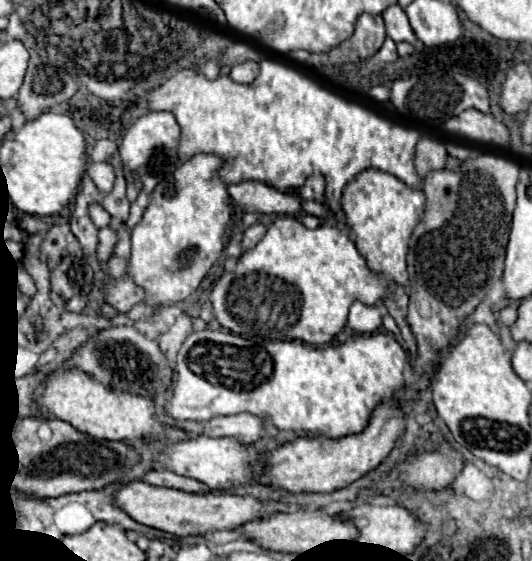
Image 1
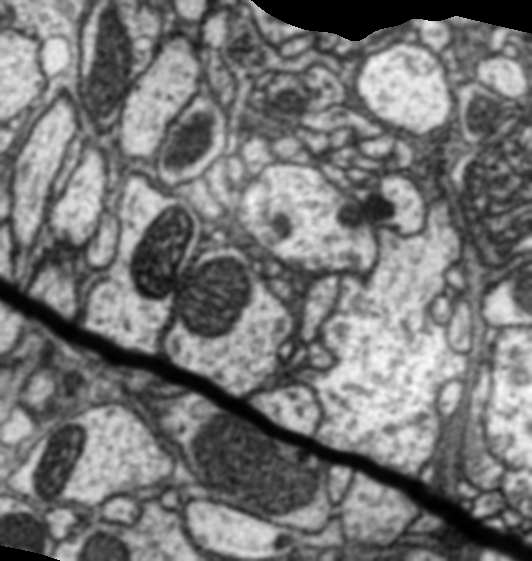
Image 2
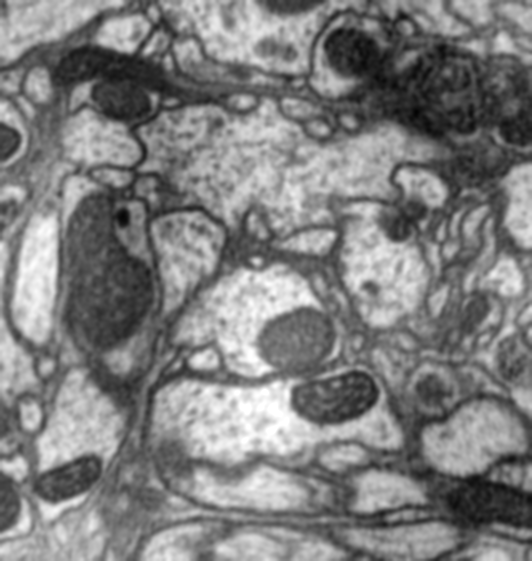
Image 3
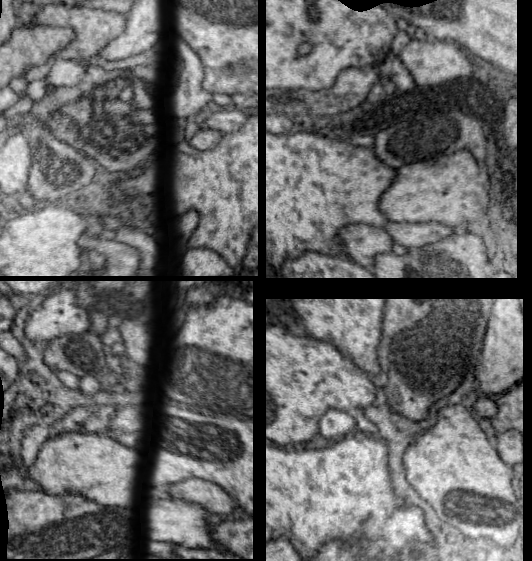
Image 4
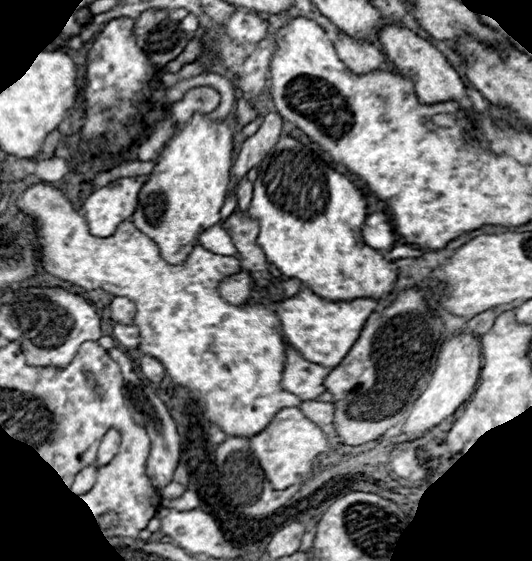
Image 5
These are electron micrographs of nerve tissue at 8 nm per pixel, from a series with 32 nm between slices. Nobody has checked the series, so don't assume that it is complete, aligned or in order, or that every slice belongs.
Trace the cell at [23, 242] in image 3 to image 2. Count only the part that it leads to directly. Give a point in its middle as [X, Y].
[220, 529]

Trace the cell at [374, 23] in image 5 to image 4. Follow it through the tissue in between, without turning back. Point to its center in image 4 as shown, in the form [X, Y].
[183, 522]

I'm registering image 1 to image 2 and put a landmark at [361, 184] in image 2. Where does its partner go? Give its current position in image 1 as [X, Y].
[140, 185]

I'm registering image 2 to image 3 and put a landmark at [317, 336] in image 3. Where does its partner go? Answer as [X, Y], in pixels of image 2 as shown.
[221, 279]

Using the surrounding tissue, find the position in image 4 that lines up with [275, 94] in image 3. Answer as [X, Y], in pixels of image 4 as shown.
[247, 111]

